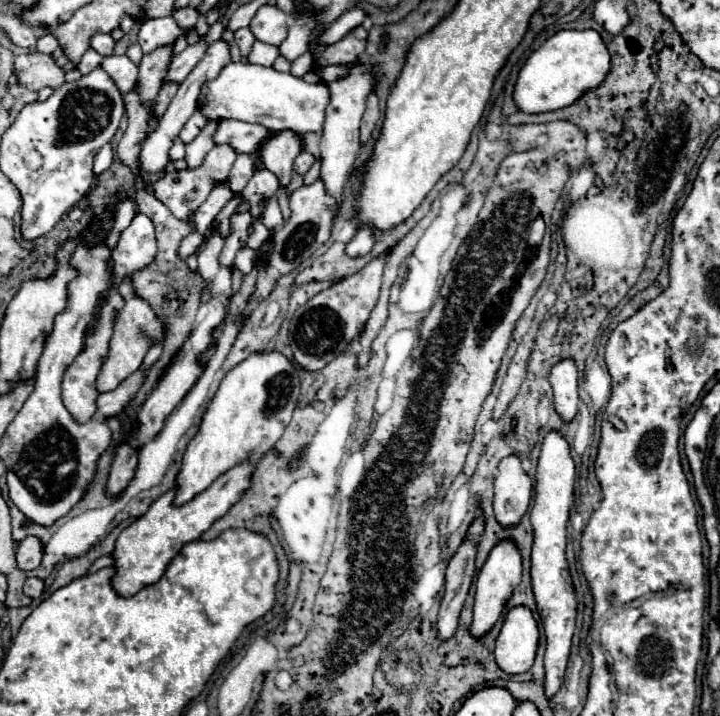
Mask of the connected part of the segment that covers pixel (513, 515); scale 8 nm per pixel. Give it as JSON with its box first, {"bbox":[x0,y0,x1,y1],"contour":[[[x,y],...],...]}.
{"bbox":[493,455,531,527],"contour":[[[511,455],[499,463],[495,479],[493,511],[501,527],[515,527],[531,501],[531,479],[521,467],[521,459]]]}

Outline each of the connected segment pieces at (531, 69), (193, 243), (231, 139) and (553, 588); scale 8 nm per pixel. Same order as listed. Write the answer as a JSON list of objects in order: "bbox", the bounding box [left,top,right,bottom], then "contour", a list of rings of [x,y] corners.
[{"bbox":[513,31,611,113],"contour":[[[559,31],[525,61],[517,75],[513,101],[525,113],[545,113],[575,103],[585,91],[603,83],[611,69],[609,51],[597,31]]]},{"bbox":[179,233,203,261],"contour":[[[189,233],[183,241],[181,241],[181,245],[179,245],[179,259],[181,261],[187,261],[189,259],[189,255],[199,247],[203,243],[203,235],[199,235],[199,233]]]},{"bbox":[213,121,269,153],"contour":[[[219,121],[213,135],[215,145],[229,145],[237,153],[255,151],[269,131],[261,125],[247,125],[243,121]]]},{"bbox":[531,431,577,699],"contour":[[[551,431],[541,445],[541,457],[537,465],[537,485],[535,485],[535,505],[531,509],[531,525],[533,525],[533,551],[531,551],[531,585],[537,603],[537,611],[543,619],[543,631],[547,637],[545,651],[545,693],[551,699],[565,675],[571,637],[575,633],[575,615],[577,615],[577,599],[575,589],[565,557],[565,539],[567,539],[567,519],[569,509],[573,505],[573,487],[575,487],[575,463],[569,453],[567,441],[561,433]]]}]

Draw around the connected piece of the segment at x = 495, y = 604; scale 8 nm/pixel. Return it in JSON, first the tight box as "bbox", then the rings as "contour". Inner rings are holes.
{"bbox":[469,539,521,639],"contour":[[[505,539],[505,541],[499,541],[493,551],[489,553],[483,569],[479,571],[477,575],[477,581],[475,581],[475,605],[473,605],[473,623],[469,627],[469,633],[471,637],[475,639],[481,639],[485,637],[493,625],[499,621],[513,589],[519,585],[521,581],[521,555],[519,555],[519,549],[517,545],[511,541],[511,539]]]}

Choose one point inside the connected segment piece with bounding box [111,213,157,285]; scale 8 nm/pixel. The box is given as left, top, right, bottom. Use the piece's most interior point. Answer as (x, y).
(136, 248)

